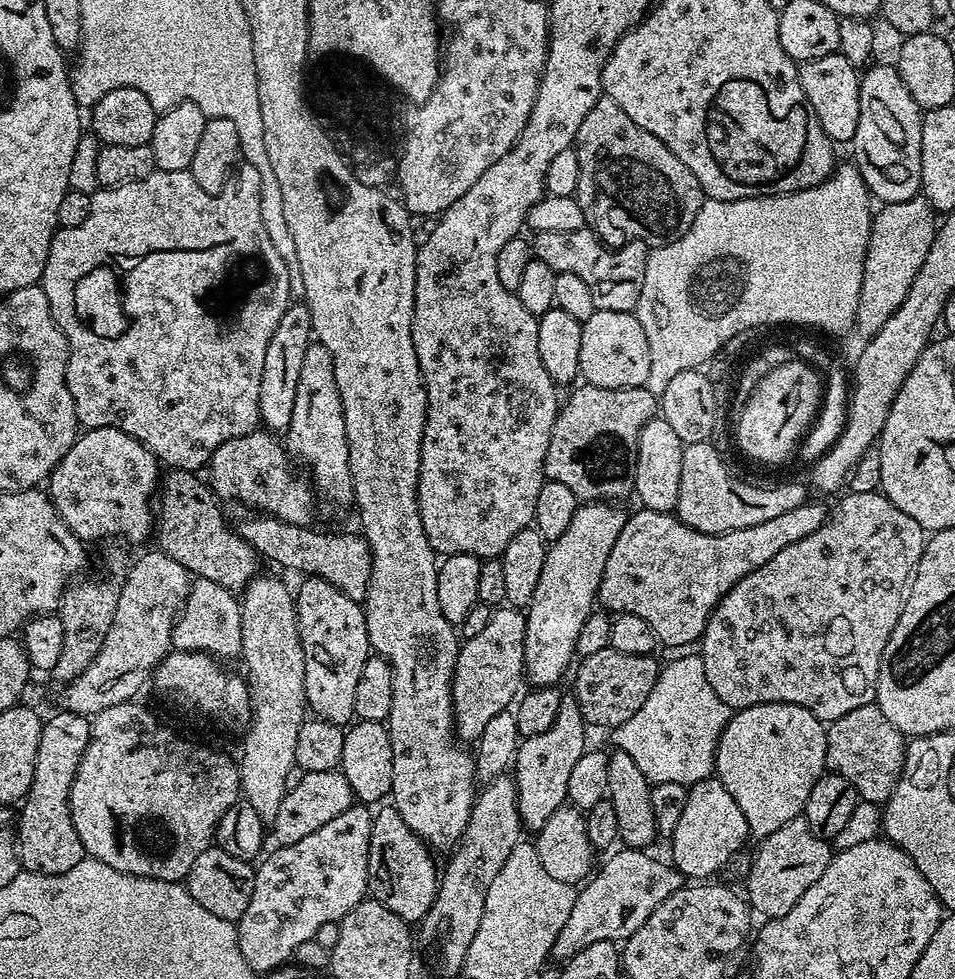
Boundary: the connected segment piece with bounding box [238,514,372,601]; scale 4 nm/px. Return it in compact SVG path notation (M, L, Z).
M252 514L249 520L244 520L238 524L240 537L256 551L261 557L273 560L276 564L285 564L288 568L293 568L296 572L304 572L305 577L317 576L330 586L338 586L342 594L351 600L363 601L368 594L368 584L372 581L372 550L363 535L355 534L351 536L348 532L315 532L315 527L291 524L285 520L280 520L275 514Z

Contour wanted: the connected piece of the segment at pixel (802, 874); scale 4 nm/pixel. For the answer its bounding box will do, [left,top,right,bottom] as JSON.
[746,818,834,918]

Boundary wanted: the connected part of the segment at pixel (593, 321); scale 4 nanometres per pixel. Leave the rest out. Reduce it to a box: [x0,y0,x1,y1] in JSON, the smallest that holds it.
[580,310,650,388]

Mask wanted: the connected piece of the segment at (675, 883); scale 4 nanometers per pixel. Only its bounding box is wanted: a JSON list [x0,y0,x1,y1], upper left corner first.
[553,850,682,961]

